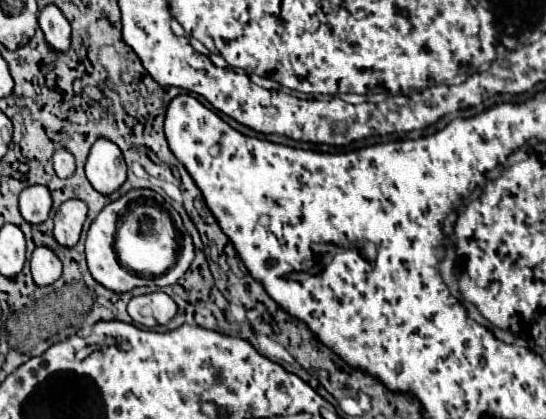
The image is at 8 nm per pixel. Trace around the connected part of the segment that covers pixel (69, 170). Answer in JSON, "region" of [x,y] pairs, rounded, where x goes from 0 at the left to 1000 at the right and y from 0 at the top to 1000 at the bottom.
{"region":[[[108,356],[97,370],[97,399],[101,399],[101,413],[112,427],[126,427],[137,413],[137,379],[134,379],[134,370],[126,360]]]}

